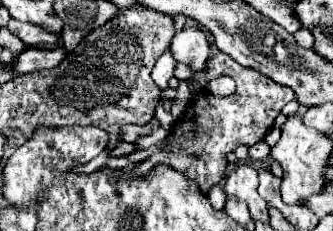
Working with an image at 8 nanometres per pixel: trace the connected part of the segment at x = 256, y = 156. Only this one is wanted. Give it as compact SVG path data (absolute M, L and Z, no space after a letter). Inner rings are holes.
M262 140L262 142L258 142L258 144L254 144L252 148L250 148L250 158L252 160L268 160L270 158L270 146Z

